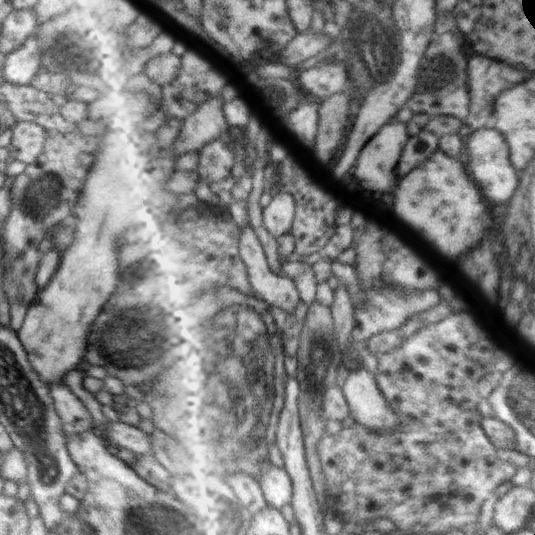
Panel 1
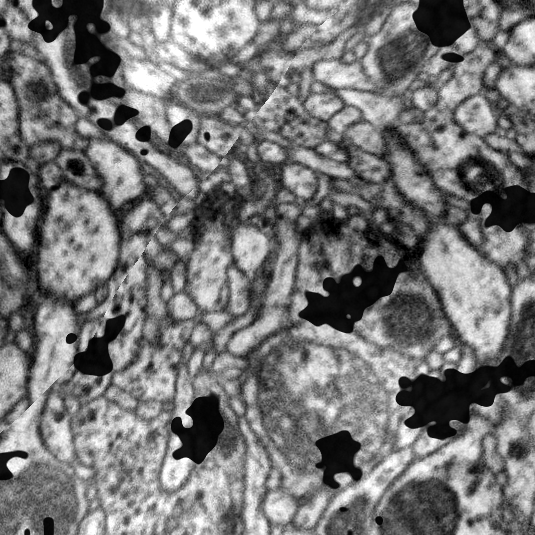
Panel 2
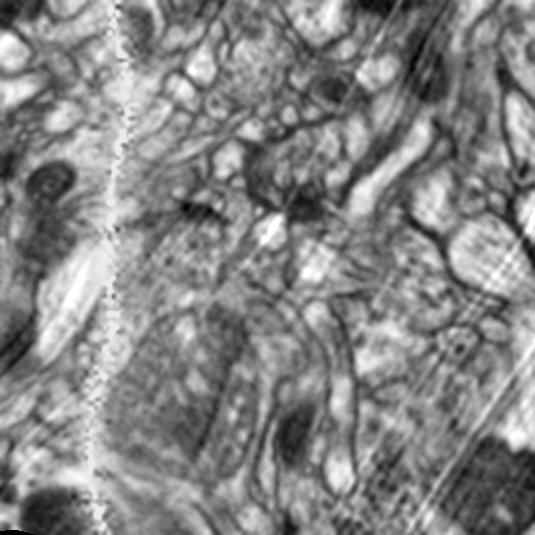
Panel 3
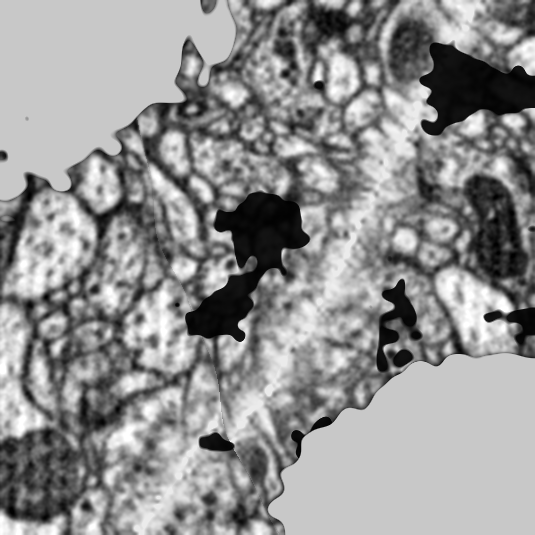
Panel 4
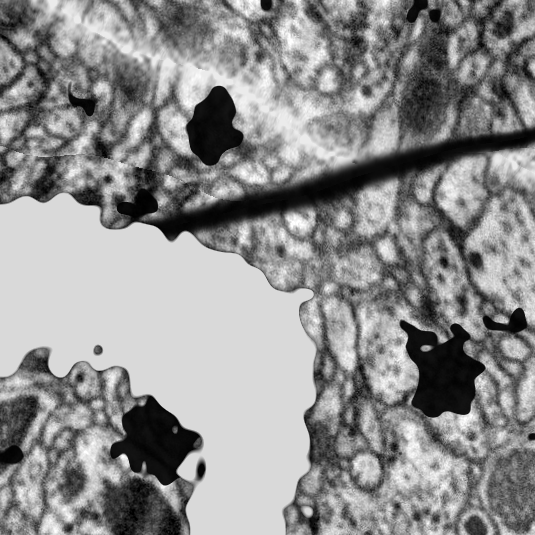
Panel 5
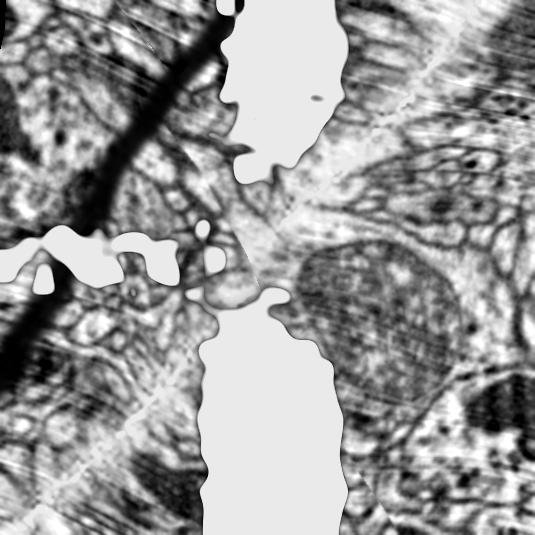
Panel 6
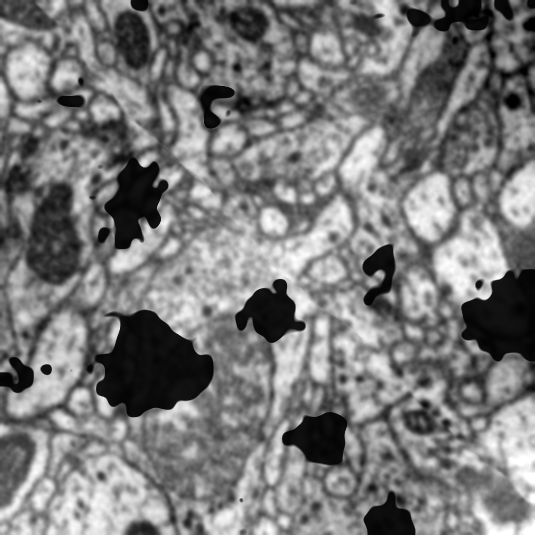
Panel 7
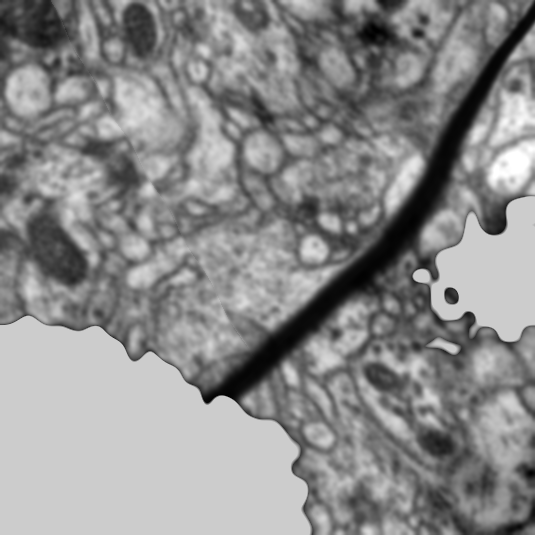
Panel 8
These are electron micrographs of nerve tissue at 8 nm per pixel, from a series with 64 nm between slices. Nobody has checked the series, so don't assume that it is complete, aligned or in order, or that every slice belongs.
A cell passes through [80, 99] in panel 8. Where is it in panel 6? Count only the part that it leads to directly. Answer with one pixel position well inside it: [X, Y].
[14, 456]

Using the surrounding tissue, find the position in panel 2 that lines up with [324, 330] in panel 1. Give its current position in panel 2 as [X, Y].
[203, 386]

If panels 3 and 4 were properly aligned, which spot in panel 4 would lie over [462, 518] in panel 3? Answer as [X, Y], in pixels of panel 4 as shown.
[67, 500]

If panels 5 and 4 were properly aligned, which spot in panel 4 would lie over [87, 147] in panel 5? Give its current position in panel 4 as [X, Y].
[437, 143]

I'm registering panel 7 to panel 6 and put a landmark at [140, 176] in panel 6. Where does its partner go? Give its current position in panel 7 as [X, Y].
[343, 144]

